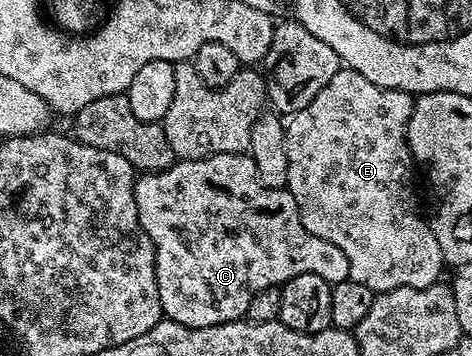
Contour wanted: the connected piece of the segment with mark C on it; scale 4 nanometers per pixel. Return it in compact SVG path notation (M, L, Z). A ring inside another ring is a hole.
M238 152L237 154L213 154L200 160L176 159L165 170L160 172L143 172L135 182L135 197L137 198L137 214L145 234L155 247L155 273L157 274L157 294L161 294L161 306L163 315L173 322L181 322L190 328L201 326L217 326L230 320L241 320L246 317L249 310L249 302L253 302L253 294L257 294L266 288L279 288L286 282L297 278L297 274L317 274L325 278L330 284L340 284L349 277L349 258L333 242L325 242L325 238L317 238L305 230L301 222L301 214L293 194L284 188L267 188L262 184L258 176L257 166L250 155Z

